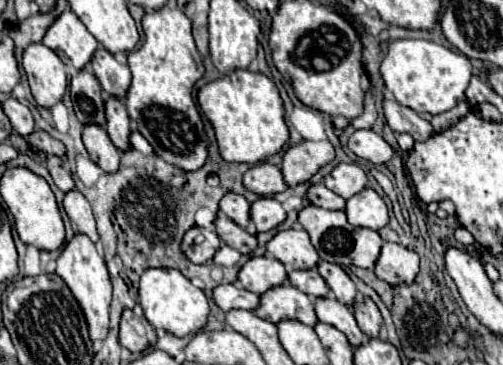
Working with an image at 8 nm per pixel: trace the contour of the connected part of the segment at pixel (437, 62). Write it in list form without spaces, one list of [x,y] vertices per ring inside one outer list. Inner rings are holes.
[[[398,39],[390,43],[388,53],[380,65],[380,75],[386,89],[400,105],[410,107],[416,113],[438,115],[466,99],[464,91],[472,77],[470,67],[472,65],[468,57],[454,53],[438,43],[422,39]]]

